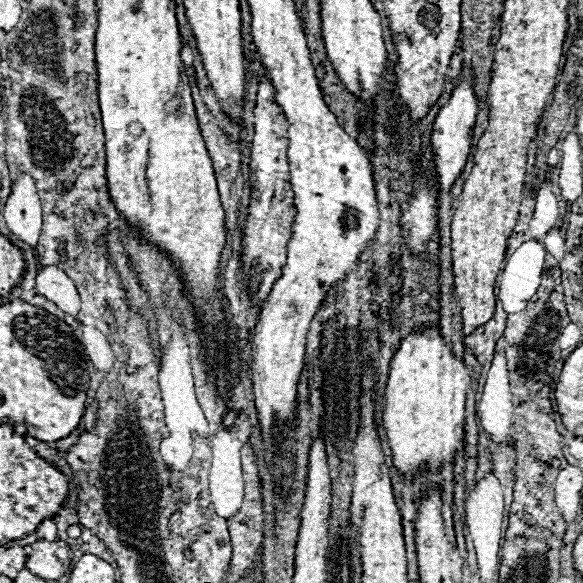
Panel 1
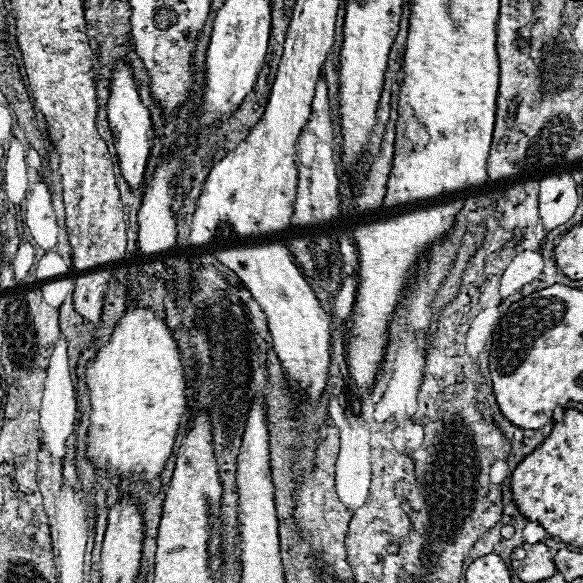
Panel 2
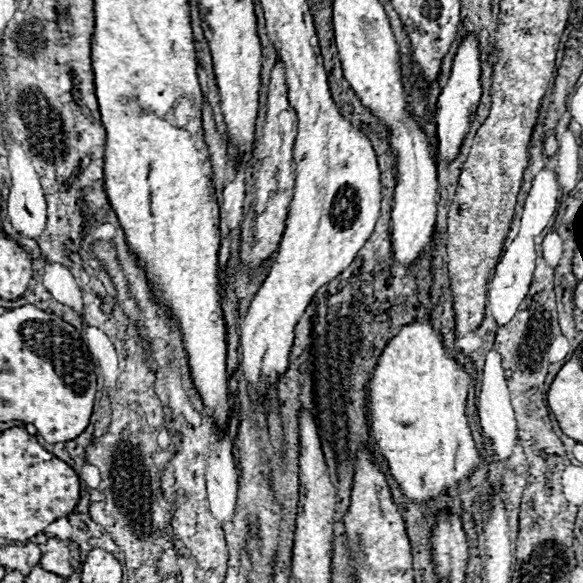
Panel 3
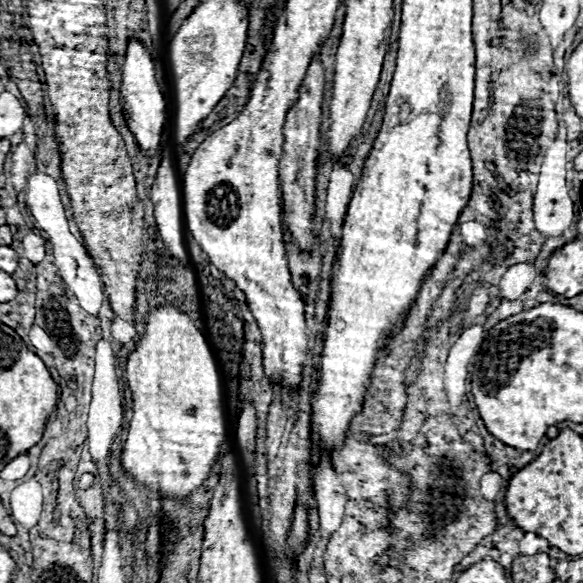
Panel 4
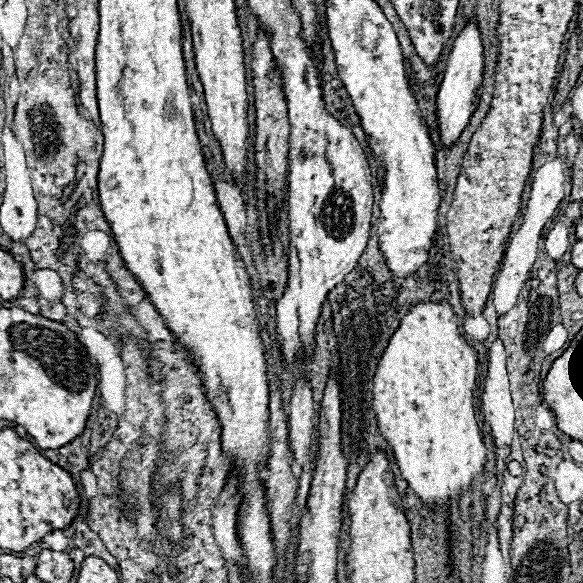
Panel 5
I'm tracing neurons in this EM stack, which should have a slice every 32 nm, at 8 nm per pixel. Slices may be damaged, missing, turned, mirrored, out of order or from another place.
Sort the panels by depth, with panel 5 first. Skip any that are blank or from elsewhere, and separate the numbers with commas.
5, 4, 3, 2, 1

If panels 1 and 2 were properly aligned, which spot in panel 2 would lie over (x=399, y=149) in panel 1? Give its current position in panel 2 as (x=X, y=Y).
(x=182, y=160)

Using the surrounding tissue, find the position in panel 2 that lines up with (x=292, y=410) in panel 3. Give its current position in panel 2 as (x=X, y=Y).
(x=275, y=391)

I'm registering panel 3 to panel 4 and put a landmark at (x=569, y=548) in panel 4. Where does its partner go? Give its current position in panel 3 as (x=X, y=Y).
(x=27, y=534)

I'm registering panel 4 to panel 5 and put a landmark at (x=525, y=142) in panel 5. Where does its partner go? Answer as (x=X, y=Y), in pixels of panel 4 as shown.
(x=69, y=150)

